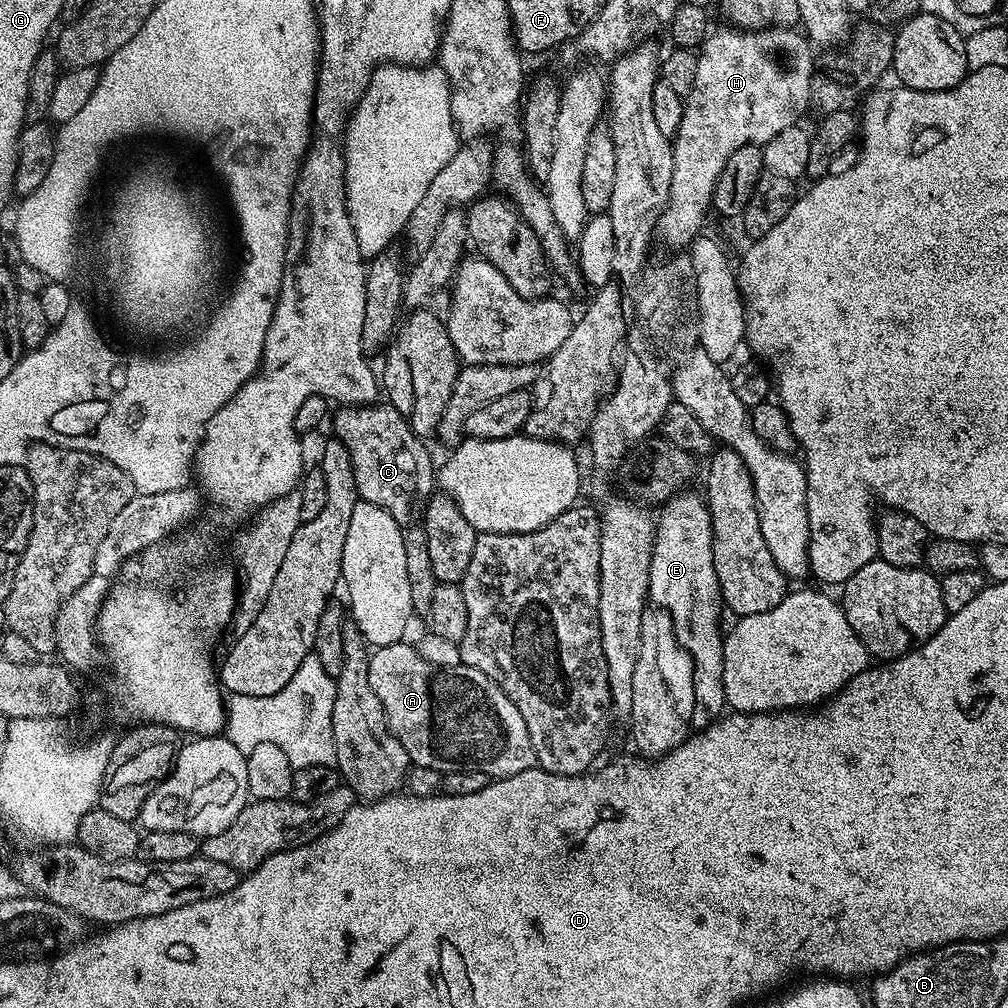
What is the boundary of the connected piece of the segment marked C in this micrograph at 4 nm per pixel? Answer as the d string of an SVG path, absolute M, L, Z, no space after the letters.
M387 402L337 407L331 417L331 424L331 435L340 440L350 454L357 497L366 502L374 502L374 506L382 506L382 510L389 512L399 524L407 525L411 521L408 519L415 512L417 515L418 506L423 505L434 492L434 464L432 468L432 456L424 445L427 443L414 434L406 418L402 418L395 406Z

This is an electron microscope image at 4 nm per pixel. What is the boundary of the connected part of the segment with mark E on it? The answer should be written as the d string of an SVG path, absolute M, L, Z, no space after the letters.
M681 490L675 496L669 497L664 501L659 509L658 515L655 517L654 523L656 526L656 537L652 540L652 557L650 558L650 578L648 579L648 600L655 607L660 608L666 614L670 614L672 625L674 626L674 634L678 638L681 646L687 650L692 665L694 666L694 712L692 714L692 728L699 730L708 727L713 720L720 719L725 711L726 705L724 702L724 683L722 682L722 670L724 669L724 638L725 633L720 632L720 612L722 613L722 601L720 598L720 583L718 582L718 574L714 570L714 542L712 541L712 519L710 518L710 510L708 509L707 499L703 495L695 496L692 490Z

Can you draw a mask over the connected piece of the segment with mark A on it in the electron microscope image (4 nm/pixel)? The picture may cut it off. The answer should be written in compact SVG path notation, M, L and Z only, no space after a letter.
M401 642L376 648L368 658L368 673L370 674L370 686L374 690L374 694L378 696L378 702L384 707L384 721L388 723L389 730L402 742L409 761L413 765L426 766L430 770L438 770L441 774L445 772L481 772L490 778L522 774L522 770L537 767L534 746L530 742L530 730L526 726L522 714L518 714L518 706L514 706L514 702L510 702L508 695L490 677L482 674L482 670L474 670L461 663L456 668L434 666L430 662L426 662L426 658L422 658L419 647L412 645L411 648L408 642Z

